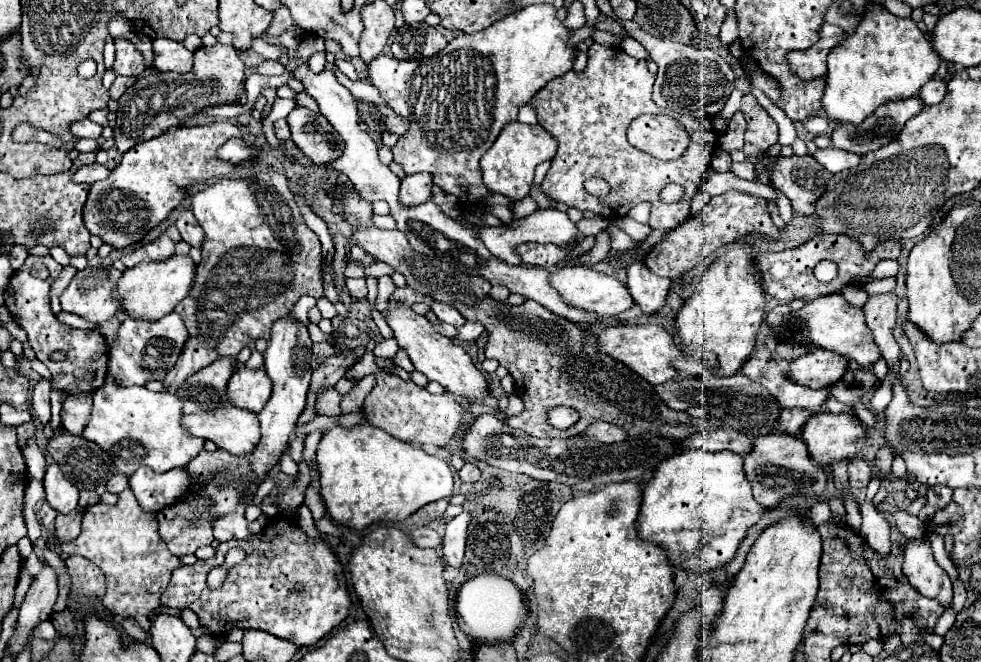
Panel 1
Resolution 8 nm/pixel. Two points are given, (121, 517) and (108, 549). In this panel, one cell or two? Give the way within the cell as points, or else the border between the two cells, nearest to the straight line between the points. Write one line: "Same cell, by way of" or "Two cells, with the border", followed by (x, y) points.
Same cell, by way of (113, 545)

